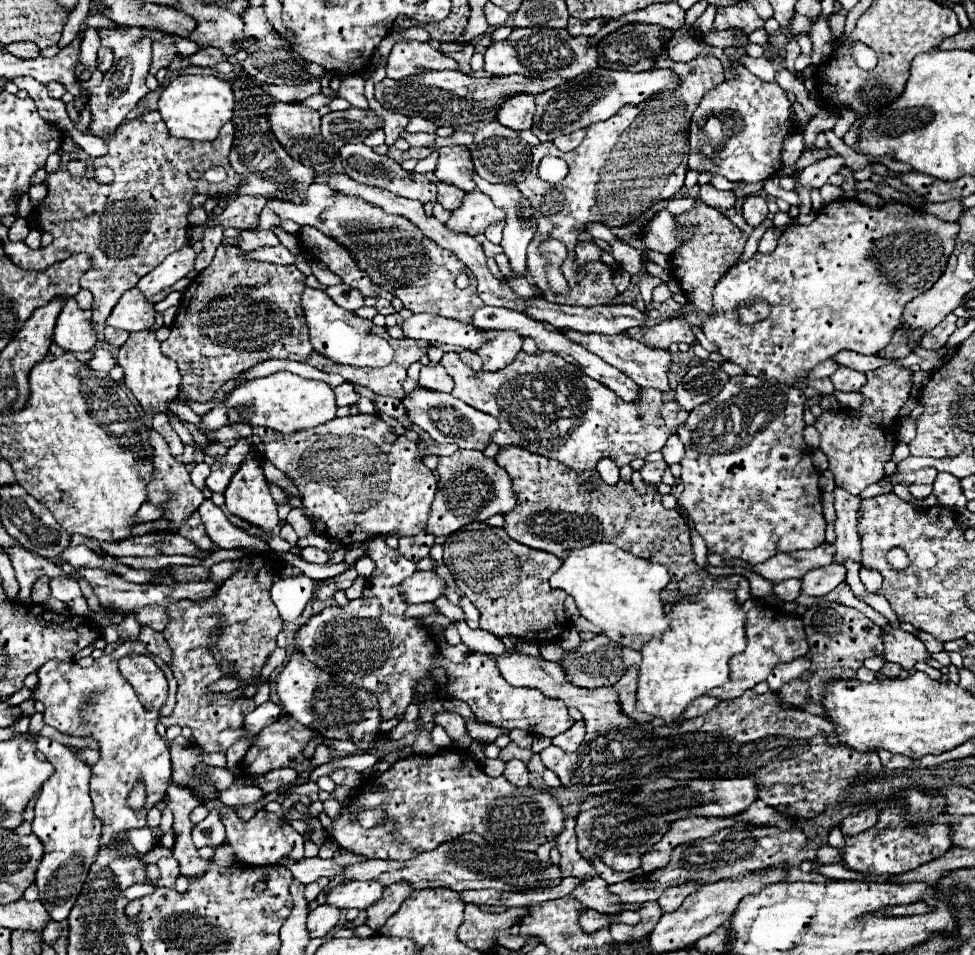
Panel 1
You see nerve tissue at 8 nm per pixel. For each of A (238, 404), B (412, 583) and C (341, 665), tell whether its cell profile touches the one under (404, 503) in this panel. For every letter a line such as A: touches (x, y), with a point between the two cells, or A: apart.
A: touches (281, 432)
B: apart
C: touches (373, 537)

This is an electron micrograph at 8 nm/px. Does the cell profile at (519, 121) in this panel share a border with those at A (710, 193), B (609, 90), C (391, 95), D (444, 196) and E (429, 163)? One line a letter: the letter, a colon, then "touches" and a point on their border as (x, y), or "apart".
A: apart
B: touches (534, 113)
C: touches (509, 96)
D: apart
E: apart

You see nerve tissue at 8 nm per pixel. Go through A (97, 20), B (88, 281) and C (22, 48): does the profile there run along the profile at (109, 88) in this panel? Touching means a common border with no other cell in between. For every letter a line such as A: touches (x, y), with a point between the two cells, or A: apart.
A: touches (107, 28)
B: touches (116, 127)
C: apart

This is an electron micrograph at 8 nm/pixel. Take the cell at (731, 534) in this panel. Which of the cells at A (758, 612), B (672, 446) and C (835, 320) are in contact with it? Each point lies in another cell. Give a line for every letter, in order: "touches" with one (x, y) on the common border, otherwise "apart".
A: apart
B: touches (682, 444)
C: touches (770, 378)

